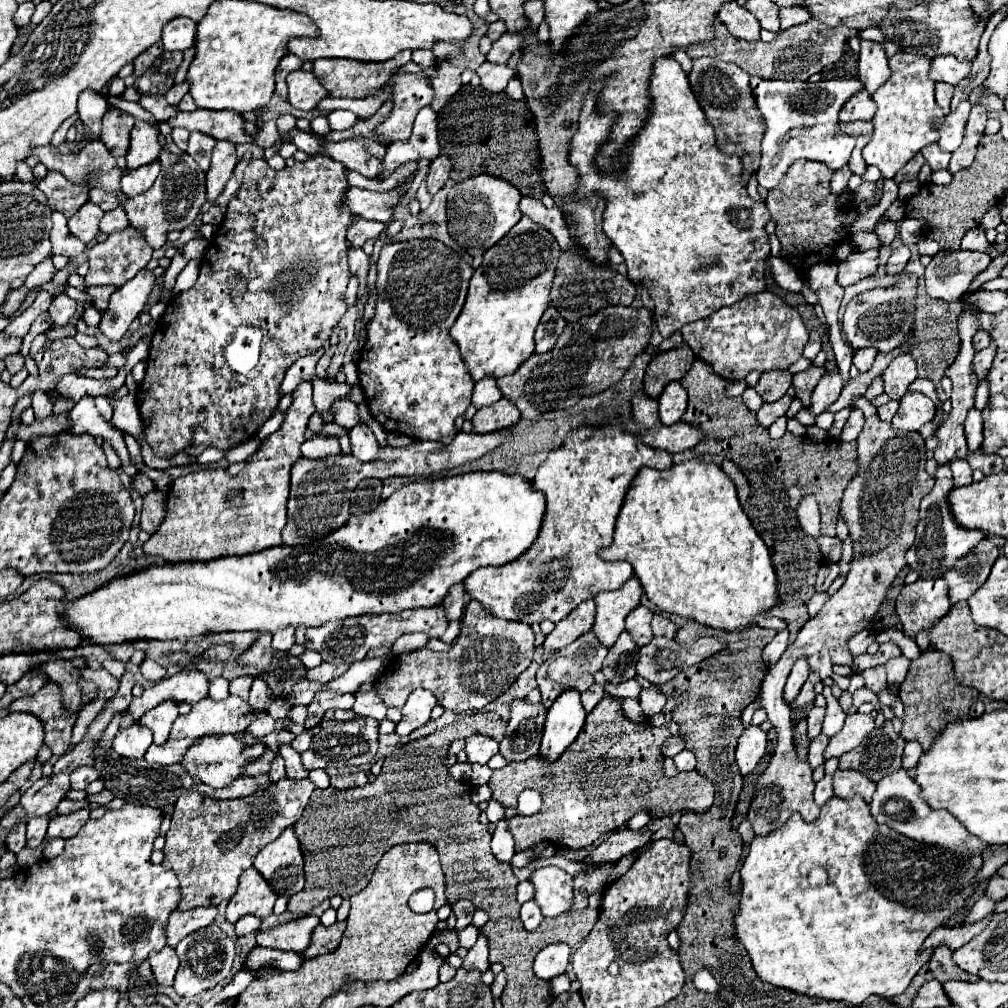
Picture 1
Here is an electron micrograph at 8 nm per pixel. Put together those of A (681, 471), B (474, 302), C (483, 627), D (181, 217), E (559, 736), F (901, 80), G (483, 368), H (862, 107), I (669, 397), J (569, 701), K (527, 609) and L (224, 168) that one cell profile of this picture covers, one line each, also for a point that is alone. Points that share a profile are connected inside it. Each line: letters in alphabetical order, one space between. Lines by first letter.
A
B G
C
D
E J
F
H
I
K
L

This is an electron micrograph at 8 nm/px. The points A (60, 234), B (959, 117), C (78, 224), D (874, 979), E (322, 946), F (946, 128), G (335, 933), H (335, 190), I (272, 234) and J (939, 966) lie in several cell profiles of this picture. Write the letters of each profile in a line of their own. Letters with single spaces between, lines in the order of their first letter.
A
B F
C
D
E G
H I
J

